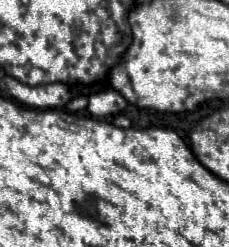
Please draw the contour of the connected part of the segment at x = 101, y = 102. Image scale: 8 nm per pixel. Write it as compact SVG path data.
M104 89L88 97L88 111L94 117L112 117L122 113L128 107L128 101L114 89Z

